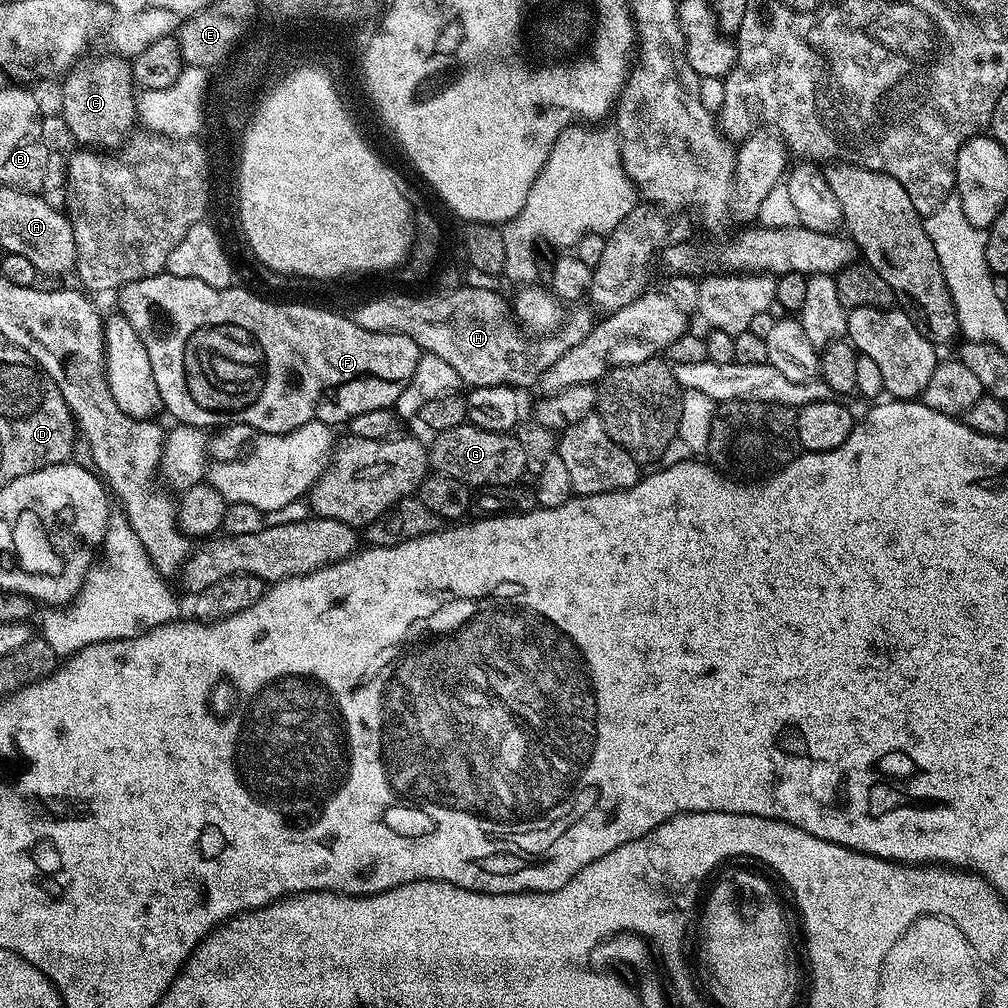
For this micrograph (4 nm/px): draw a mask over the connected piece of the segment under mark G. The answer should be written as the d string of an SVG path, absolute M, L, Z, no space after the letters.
M470 423L454 426L454 430L437 432L427 445L428 462L433 473L458 478L472 490L508 490L526 476L526 454L522 442L512 432L482 430Z

